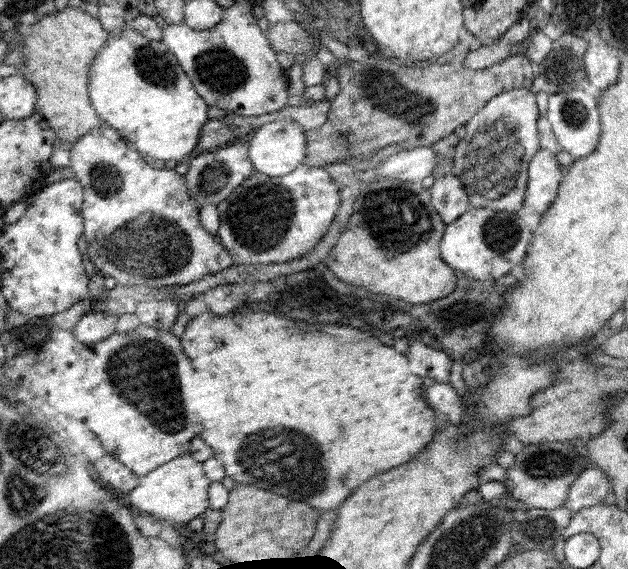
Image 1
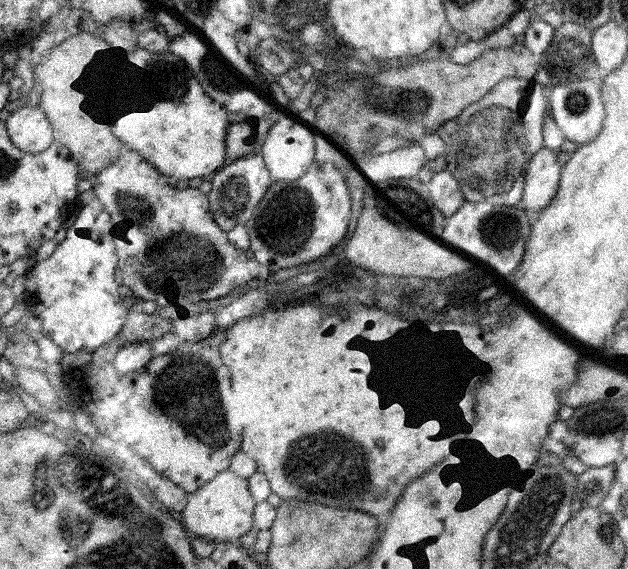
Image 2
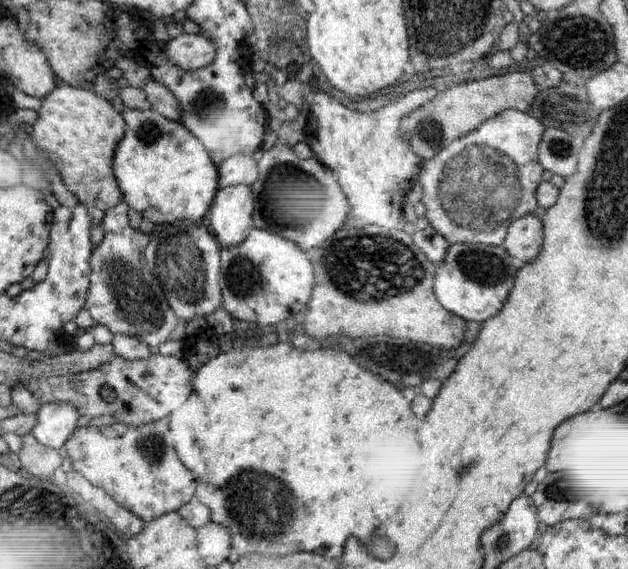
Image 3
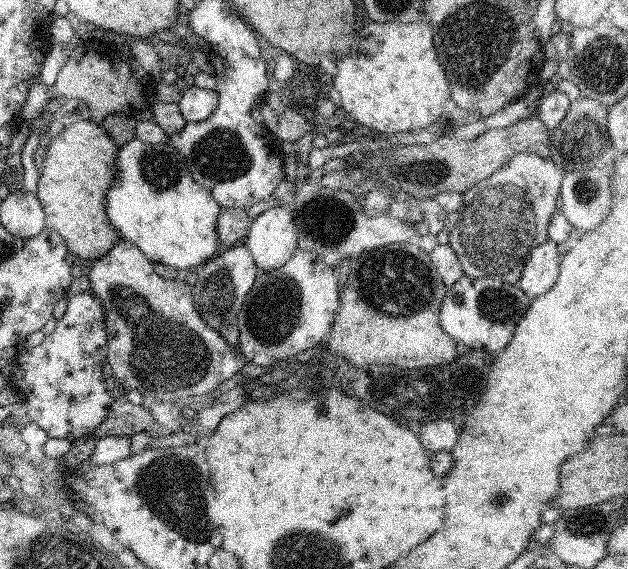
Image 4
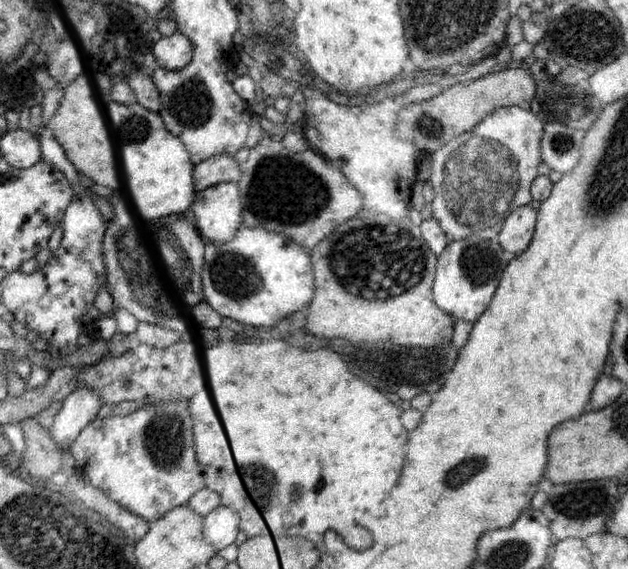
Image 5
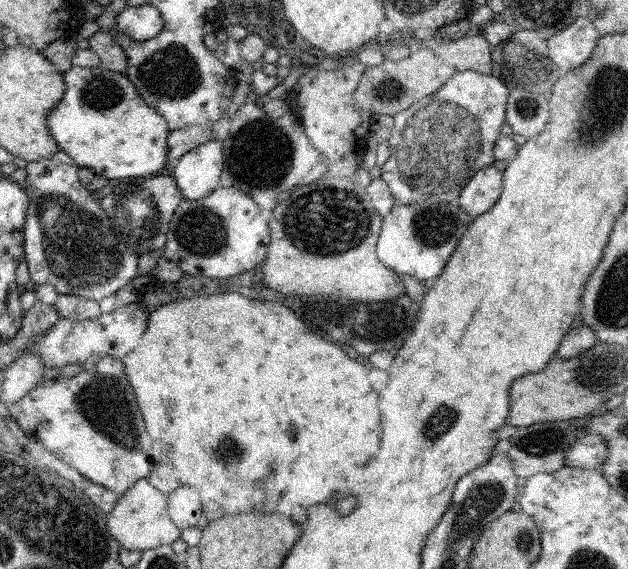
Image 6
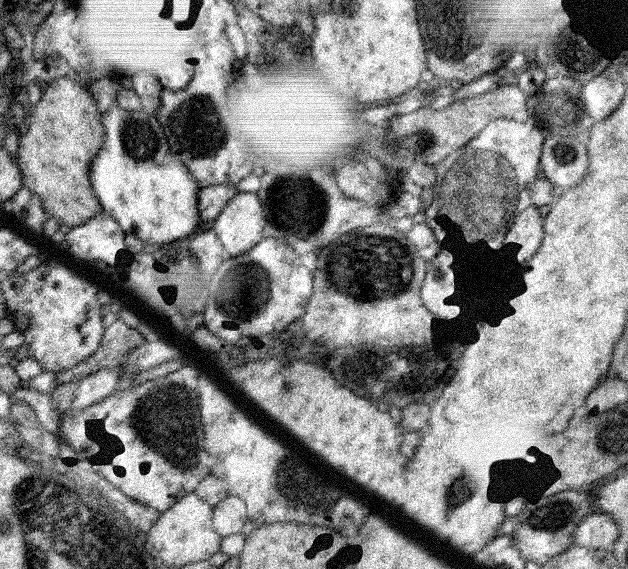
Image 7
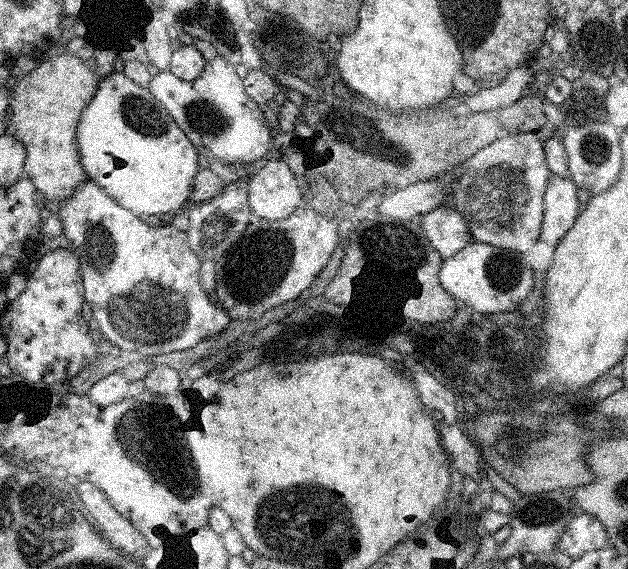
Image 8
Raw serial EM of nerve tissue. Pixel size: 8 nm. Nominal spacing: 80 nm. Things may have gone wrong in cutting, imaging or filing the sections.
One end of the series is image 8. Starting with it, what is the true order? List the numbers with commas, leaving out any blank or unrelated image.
8, 1, 2, 4, 7, 6, 5, 3

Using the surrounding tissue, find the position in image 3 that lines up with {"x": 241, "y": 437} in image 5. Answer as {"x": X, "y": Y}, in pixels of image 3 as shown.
{"x": 248, "y": 446}

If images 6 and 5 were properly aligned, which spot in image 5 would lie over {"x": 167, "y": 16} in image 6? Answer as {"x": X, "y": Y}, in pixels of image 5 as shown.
{"x": 196, "y": 47}

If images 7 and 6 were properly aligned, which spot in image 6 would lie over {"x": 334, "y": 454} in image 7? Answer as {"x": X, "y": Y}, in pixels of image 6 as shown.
{"x": 312, "y": 389}

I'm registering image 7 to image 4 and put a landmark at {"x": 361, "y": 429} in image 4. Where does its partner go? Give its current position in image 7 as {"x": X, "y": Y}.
{"x": 336, "y": 409}

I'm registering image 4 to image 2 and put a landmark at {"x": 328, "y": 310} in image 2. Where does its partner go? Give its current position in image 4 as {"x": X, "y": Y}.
{"x": 312, "y": 403}

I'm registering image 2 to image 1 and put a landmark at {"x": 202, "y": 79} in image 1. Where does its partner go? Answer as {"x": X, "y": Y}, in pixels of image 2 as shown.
{"x": 213, "y": 82}

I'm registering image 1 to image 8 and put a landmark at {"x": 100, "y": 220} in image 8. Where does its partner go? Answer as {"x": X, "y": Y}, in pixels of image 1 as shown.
{"x": 107, "y": 157}

